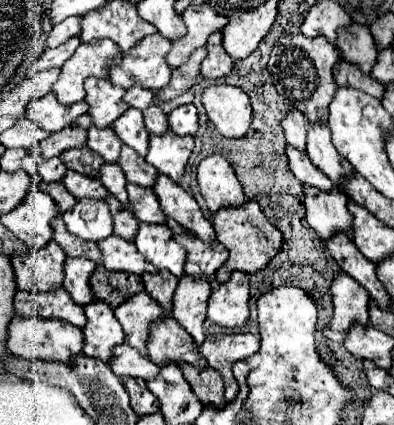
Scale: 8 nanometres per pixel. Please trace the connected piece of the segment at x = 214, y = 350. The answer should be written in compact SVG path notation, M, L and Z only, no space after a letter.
M216 334L206 338L200 346L200 354L208 360L208 366L218 370L224 378L226 402L232 402L238 392L236 378L232 374L232 364L236 360L256 354L260 348L260 338L254 334Z

